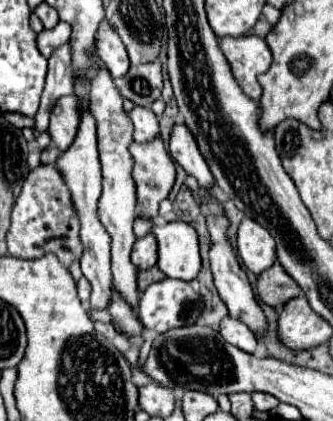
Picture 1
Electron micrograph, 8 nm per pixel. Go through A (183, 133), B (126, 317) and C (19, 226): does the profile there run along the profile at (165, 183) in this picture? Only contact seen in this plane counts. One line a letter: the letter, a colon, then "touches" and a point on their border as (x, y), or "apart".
A: touches (170, 154)
B: apart
C: apart

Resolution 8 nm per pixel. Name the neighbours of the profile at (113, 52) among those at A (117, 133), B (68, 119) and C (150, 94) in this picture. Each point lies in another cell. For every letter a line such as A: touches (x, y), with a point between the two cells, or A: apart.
A: touches (108, 70)
B: apart
C: touches (123, 74)

